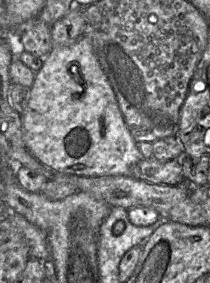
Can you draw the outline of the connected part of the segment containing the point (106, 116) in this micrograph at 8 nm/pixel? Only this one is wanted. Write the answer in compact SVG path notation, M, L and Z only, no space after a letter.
M82 36L77 40L77 42L70 46L51 48L49 53L44 57L42 68L36 72L35 79L31 87L28 106L26 111L21 115L21 119L23 125L23 139L26 149L54 173L65 173L86 177L109 175L130 176L133 167L141 159L143 159L137 142L133 138L128 126L125 123L115 92L94 53L91 40L86 36Z

